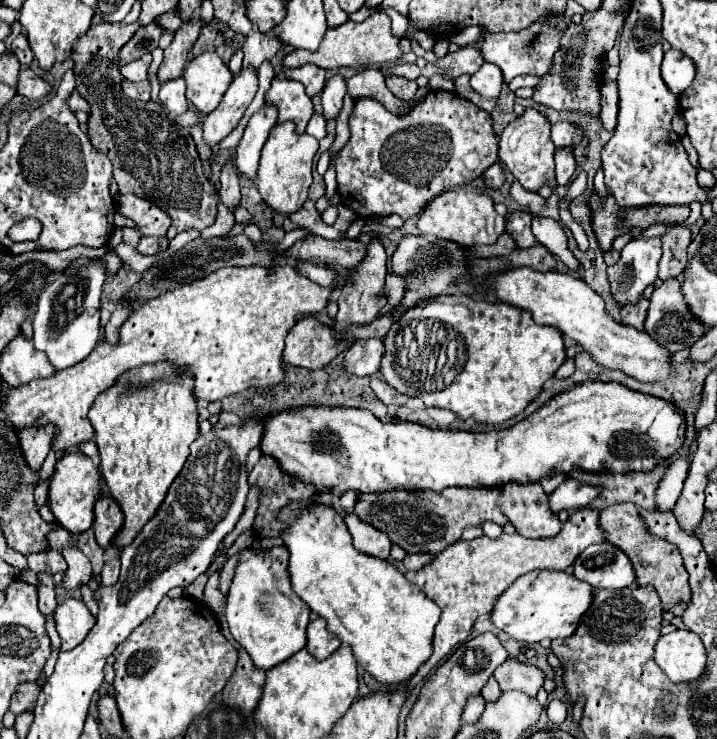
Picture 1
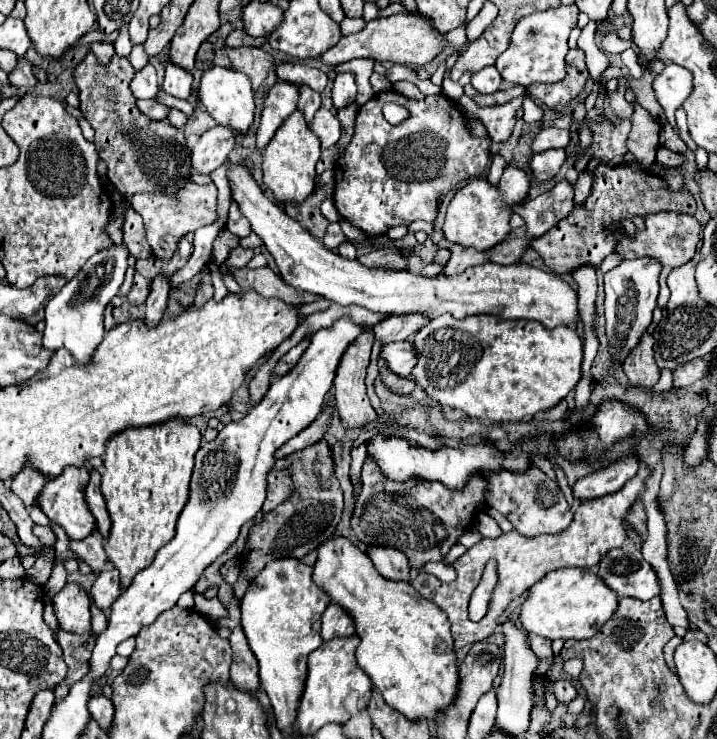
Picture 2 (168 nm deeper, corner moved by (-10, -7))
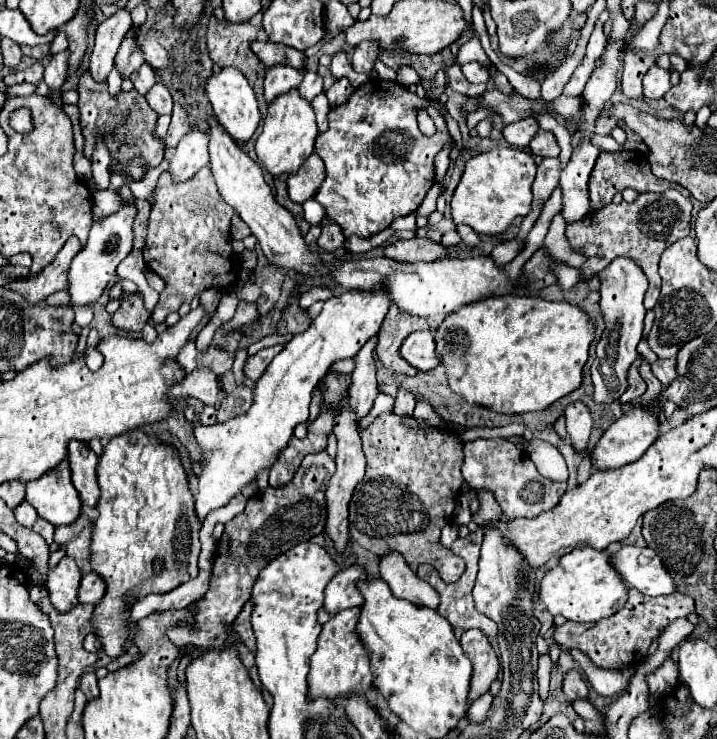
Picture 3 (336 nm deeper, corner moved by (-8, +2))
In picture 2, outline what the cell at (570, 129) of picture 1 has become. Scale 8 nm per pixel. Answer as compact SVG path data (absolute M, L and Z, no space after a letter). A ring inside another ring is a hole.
M545 127L533 137L531 149L533 149L533 153L541 153L541 151L547 151L553 147L567 147L569 141L571 141L569 131L563 131L557 127Z

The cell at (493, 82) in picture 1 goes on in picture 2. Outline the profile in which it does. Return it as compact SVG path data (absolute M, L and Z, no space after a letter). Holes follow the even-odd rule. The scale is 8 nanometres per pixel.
M489 65L489 67L483 67L481 71L473 73L471 85L479 93L495 93L499 89L499 85L501 85L501 75L493 65Z

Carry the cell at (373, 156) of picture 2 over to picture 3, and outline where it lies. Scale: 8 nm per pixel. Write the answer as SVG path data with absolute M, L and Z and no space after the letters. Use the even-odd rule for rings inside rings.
M369 80L361 88L353 92L347 104L331 108L329 112L329 130L325 134L319 134L315 140L315 154L325 162L327 176L315 194L315 200L319 200L327 216L333 218L341 228L343 234L349 238L351 234L357 234L361 238L377 234L389 224L399 218L415 212L427 190L435 184L435 156L445 148L445 146L457 146L455 140L451 138L447 124L443 116L431 108L425 100L421 100L415 92L409 92L409 88L389 82L389 80ZM425 108L429 116L435 122L437 132L433 136L425 136L419 126L417 126L417 110Z

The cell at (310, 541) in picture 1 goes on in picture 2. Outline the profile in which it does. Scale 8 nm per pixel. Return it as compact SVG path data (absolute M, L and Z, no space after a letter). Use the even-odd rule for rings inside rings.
M333 537L325 541L317 549L317 553L319 557L315 563L313 581L323 591L327 591L333 603L339 603L353 617L357 635L361 639L355 651L359 667L371 677L373 685L379 689L379 693L383 695L389 707L393 707L395 711L401 711L401 715L405 715L407 719L435 721L437 715L445 711L449 705L453 705L453 699L457 699L459 665L455 657L455 647L453 647L453 637L451 637L447 615L435 603L421 597L409 583L401 583L401 581L409 581L411 569L409 569L407 557L401 551L395 551L391 547L369 547L367 551L367 555L371 557L369 559L349 539L343 539L343 537Z

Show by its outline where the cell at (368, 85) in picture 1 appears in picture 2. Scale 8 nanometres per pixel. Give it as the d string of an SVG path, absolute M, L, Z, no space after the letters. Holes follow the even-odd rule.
M373 71L373 75L371 75L371 85L373 85L373 91L375 93L381 93L381 91L391 91L393 87L391 87L391 83L383 77L383 75L379 75L377 71Z

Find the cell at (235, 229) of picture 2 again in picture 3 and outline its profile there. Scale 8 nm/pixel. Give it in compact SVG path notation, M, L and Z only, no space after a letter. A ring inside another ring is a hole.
M235 214L231 220L231 238L241 240L245 236L249 236L249 226L245 226L245 222L241 222L241 218Z

